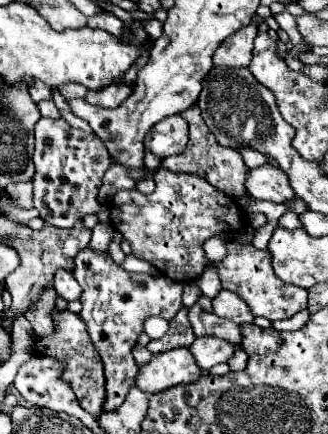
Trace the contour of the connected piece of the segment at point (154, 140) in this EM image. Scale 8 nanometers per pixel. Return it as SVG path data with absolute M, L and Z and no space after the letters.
M180 115L159 121L145 137L145 147L157 157L169 157L183 153L189 141L188 124Z

